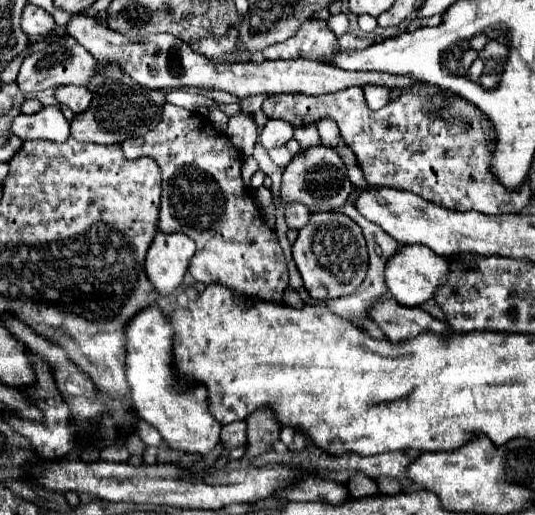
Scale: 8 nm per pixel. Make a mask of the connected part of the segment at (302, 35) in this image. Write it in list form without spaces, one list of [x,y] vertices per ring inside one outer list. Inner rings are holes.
[[[307,20],[305,24],[301,24],[301,28],[297,30],[295,36],[291,36],[289,40],[281,42],[281,44],[273,44],[269,46],[263,56],[269,60],[277,60],[277,58],[311,58],[311,60],[325,60],[325,56],[335,56],[337,50],[333,48],[337,44],[335,34],[327,28],[325,20]]]

